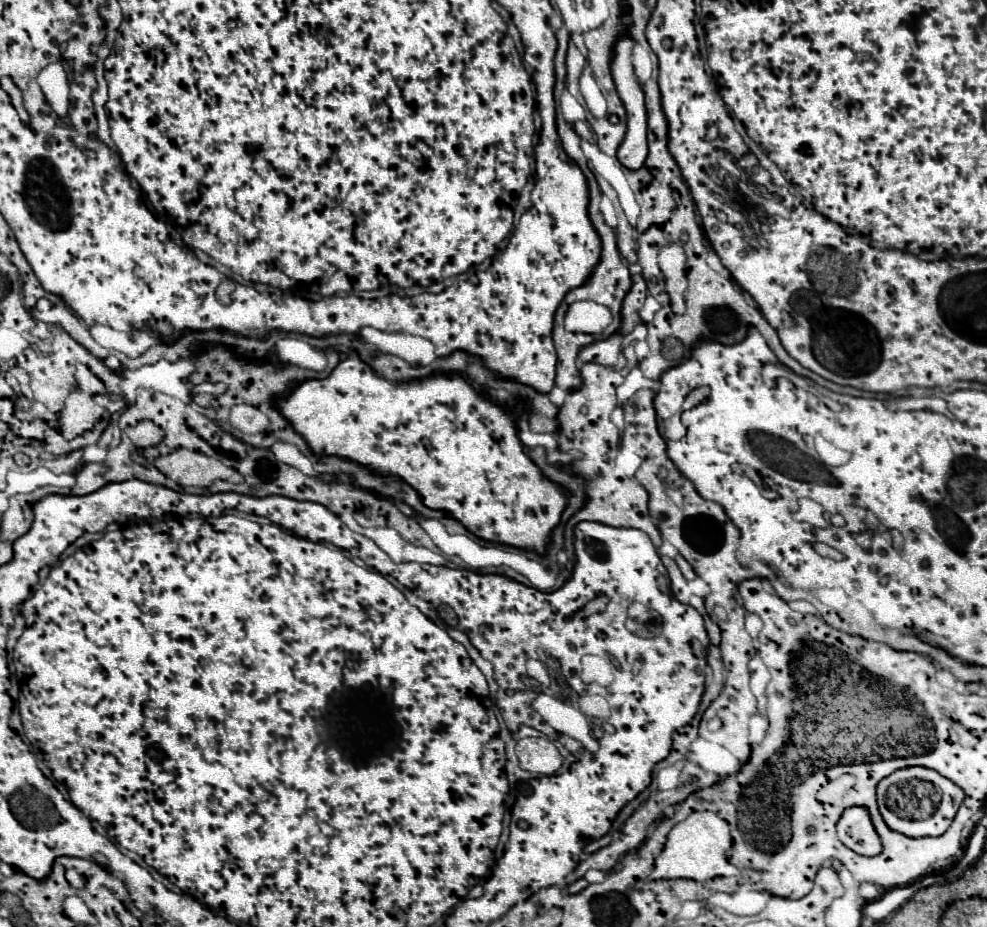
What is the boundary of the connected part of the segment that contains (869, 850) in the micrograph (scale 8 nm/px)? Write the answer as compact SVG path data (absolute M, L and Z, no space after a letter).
M867 807L845 809L837 823L837 837L843 845L859 855L873 857L881 853L881 841L869 819Z

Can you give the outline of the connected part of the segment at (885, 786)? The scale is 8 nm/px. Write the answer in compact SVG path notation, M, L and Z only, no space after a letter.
M903 767L887 775L877 785L877 801L885 823L909 837L937 837L943 835L963 801L965 793L953 781L927 767Z

